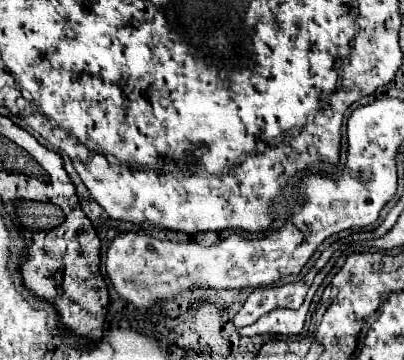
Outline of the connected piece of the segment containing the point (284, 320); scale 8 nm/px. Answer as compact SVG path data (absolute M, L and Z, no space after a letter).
M277 308L269 314L265 314L263 318L259 318L255 324L241 328L239 332L243 336L259 336L259 334L283 334L283 336L291 336L291 334L301 334L305 324L305 318L299 316L297 310L287 310L287 308Z

